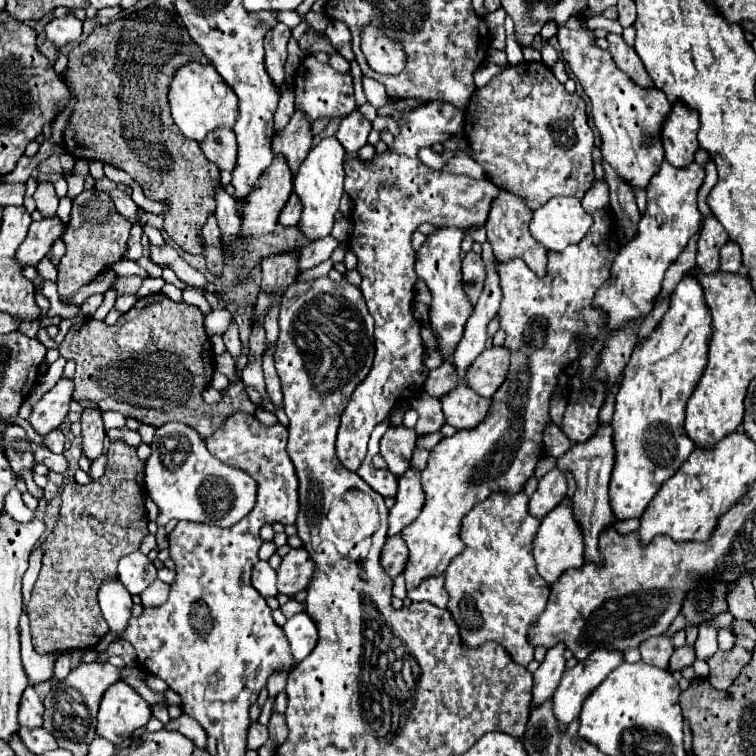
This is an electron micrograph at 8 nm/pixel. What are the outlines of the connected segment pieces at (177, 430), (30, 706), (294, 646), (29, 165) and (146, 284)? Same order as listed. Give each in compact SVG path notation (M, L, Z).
M166 423L156 429L152 455L146 461L144 485L148 497L158 505L158 525L170 519L200 521L230 527L246 517L256 503L256 481L240 469L228 467L210 455L206 441L184 423Z
M28 687L20 701L20 713L18 713L20 725L26 729L40 729L42 721L44 721L42 713L44 713L44 705L42 705L40 697L36 695L34 687Z
M302 611L302 613L296 613L294 617L290 617L286 621L286 625L282 627L288 641L290 641L290 649L292 649L292 655L294 659L300 663L318 643L318 627L316 623L312 621L312 617Z
M24 155L24 157L18 161L16 169L14 169L12 173L4 175L2 181L4 181L4 183L26 183L26 181L32 177L32 171L36 169L38 163L40 163L40 161L38 161L36 157L26 157L26 155Z
M147 277L144 279L140 289L137 292L137 297L142 298L151 294L159 293L164 286L165 281L162 277L153 278Z

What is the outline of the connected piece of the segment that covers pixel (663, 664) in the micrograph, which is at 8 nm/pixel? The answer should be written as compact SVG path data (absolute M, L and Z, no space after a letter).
M668 635L650 637L640 645L640 653L642 653L642 661L646 661L650 665L656 665L660 669L668 669L670 657L674 653L672 637L668 637Z

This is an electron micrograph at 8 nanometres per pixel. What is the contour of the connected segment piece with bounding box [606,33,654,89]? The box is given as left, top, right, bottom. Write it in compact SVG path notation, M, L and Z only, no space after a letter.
M608 33L606 39L608 39L608 45L610 45L608 51L610 51L614 63L618 65L618 69L624 71L640 87L646 87L646 89L654 87L650 75L644 71L640 57L636 55L636 49L632 45L628 45L622 35L616 35L616 33Z

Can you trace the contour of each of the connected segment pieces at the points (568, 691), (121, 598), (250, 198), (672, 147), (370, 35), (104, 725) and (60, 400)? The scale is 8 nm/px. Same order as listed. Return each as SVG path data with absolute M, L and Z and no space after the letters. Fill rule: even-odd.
M596 649L588 659L580 661L576 667L566 669L554 697L554 713L564 729L572 719L580 715L584 699L610 675L612 669L624 663L624 653L618 649Z
M104 579L104 585L98 591L98 603L110 631L120 637L132 617L132 595L118 579Z
M274 157L272 165L260 175L260 179L256 181L256 185L252 187L252 193L248 193L244 197L244 201L240 203L238 211L240 211L240 231L238 231L238 239L240 237L262 237L262 235L268 235L276 229L278 225L278 215L282 211L282 207L286 205L290 193L292 193L292 173L286 165L284 159L280 157Z
M674 103L672 111L662 121L662 143L666 149L666 159L674 167L686 167L694 161L698 149L698 113L684 103Z
M366 27L362 35L362 53L366 55L368 65L382 75L394 75L402 71L406 63L404 49L400 49L398 43L390 41L376 27Z
M124 681L104 693L98 711L96 733L114 745L122 745L132 733L152 719L152 707Z
M62 377L52 391L48 391L34 407L30 415L32 427L40 435L48 435L52 429L58 429L64 421L64 417L70 411L70 401L74 393L72 379Z

